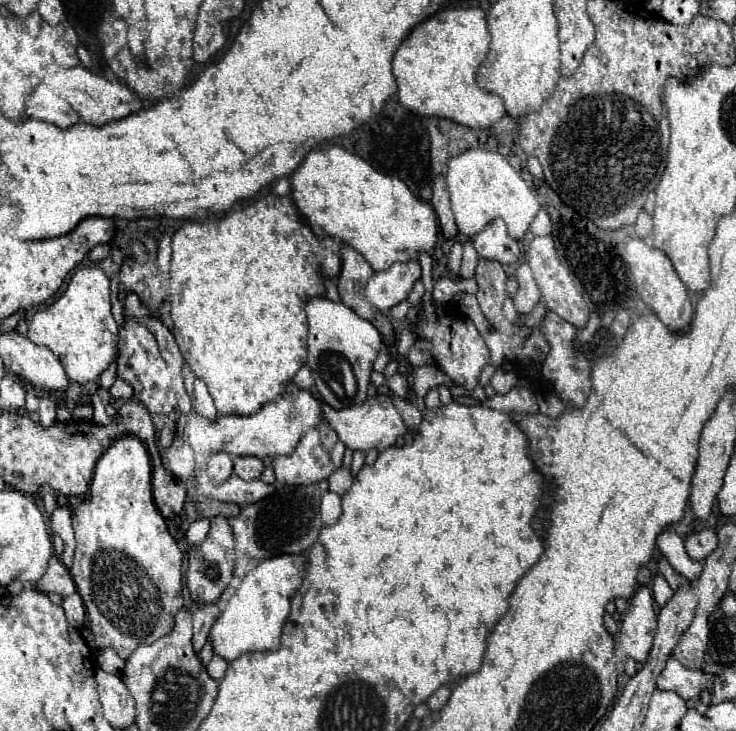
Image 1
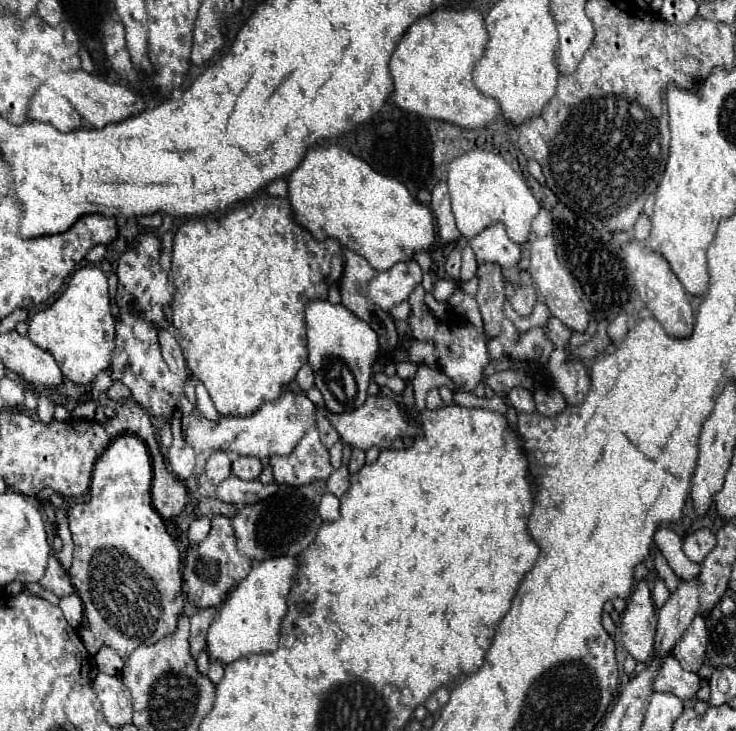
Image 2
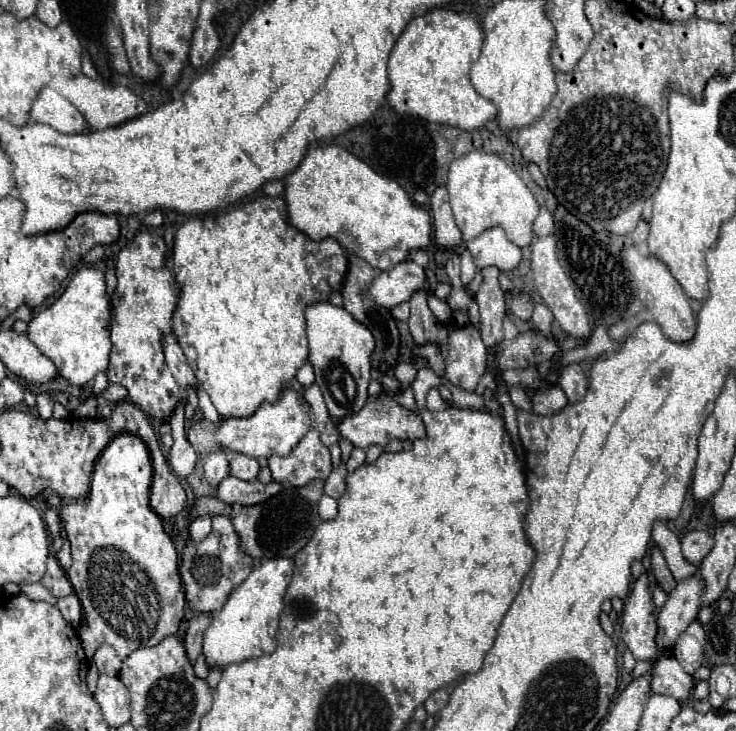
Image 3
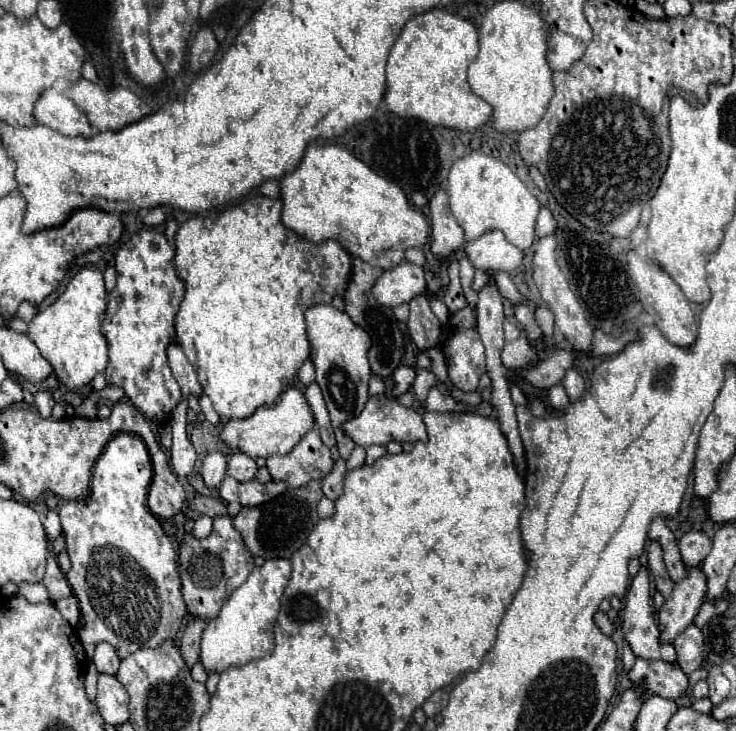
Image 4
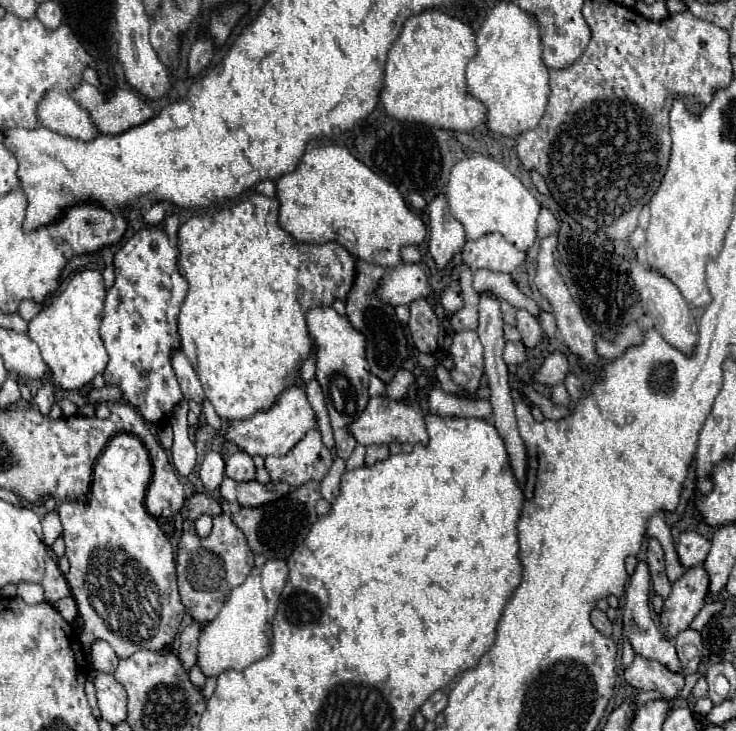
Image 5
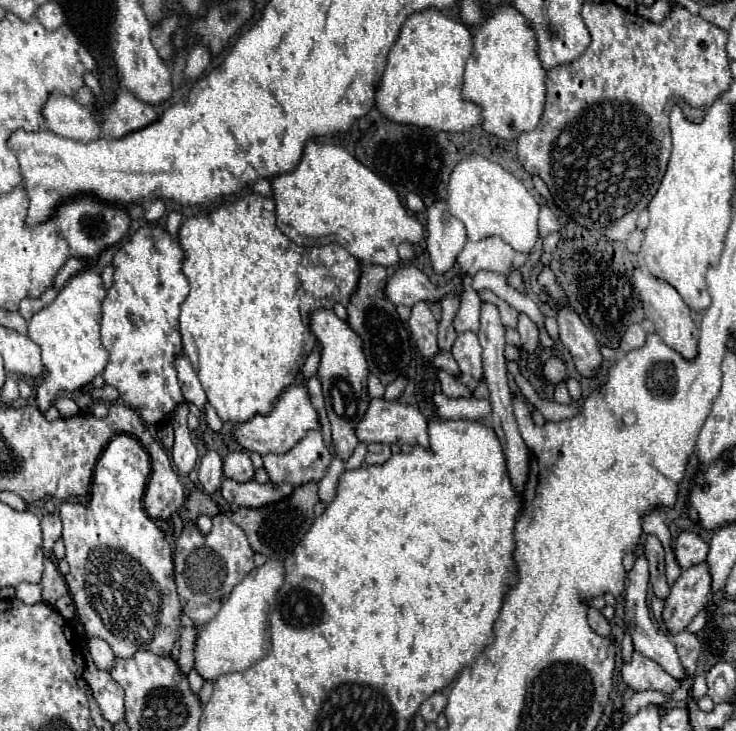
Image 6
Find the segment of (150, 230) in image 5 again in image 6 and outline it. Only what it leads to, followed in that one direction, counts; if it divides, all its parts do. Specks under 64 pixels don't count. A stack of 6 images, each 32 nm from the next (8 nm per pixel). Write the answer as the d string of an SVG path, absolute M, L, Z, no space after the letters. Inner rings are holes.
M146 224L138 232L132 234L128 242L120 246L114 254L114 284L108 290L102 302L102 320L100 320L100 334L102 344L110 354L110 360L102 372L106 384L114 386L120 392L120 398L140 414L146 424L164 422L178 404L184 402L174 362L178 356L184 354L182 336L178 330L178 314L180 304L188 296L188 280L182 272L184 250L180 244L166 232L160 224Z

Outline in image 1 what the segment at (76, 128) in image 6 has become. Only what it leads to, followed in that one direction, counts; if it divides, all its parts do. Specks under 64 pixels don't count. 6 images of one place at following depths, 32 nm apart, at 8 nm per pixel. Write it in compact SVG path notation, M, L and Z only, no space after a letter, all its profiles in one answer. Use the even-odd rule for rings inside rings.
M40 84L28 96L26 116L34 120L50 122L62 130L68 130L80 122L80 116L76 114L76 110L72 110L72 106L64 98L56 96L46 84Z

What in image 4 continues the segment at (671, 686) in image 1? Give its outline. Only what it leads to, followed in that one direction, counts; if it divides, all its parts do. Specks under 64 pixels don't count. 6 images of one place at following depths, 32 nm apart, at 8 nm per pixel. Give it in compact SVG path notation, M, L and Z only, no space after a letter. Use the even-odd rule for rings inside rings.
M636 658L632 670L628 672L628 678L634 686L644 684L644 690L672 700L682 698L688 686L688 678L678 666L674 668L668 662L644 658Z

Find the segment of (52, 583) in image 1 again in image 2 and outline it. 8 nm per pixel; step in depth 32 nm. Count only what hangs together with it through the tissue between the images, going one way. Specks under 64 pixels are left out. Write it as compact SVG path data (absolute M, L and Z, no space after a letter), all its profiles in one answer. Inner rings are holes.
M56 556L48 558L48 568L46 568L46 574L42 576L40 584L60 598L70 596L74 592L74 586L68 578L68 572L62 568L62 564L56 560Z

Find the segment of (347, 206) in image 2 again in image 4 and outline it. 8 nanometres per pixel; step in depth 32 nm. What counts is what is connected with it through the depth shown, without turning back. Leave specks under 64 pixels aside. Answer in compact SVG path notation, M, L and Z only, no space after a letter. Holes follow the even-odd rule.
M321 142L310 143L310 146L306 148L306 154L304 154L300 166L298 166L294 172L286 174L286 176L280 180L280 198L282 198L282 224L284 224L288 230L292 230L298 238L308 240L308 242L316 242L316 244L326 242L326 240L332 238L332 240L340 242L352 256L362 258L364 262L368 262L368 264L372 264L372 266L380 266L382 270L390 270L390 268L398 266L398 264L404 260L404 250L406 250L406 248L410 248L410 246L424 246L424 244L428 242L428 232L430 232L430 230L428 230L428 220L426 220L426 216L424 216L420 210L416 210L416 208L408 202L408 198L404 196L404 192L402 192L394 182L388 182L388 180L384 180L382 176L374 174L364 162L360 162L356 156L352 156L347 148L337 144L328 145Z

